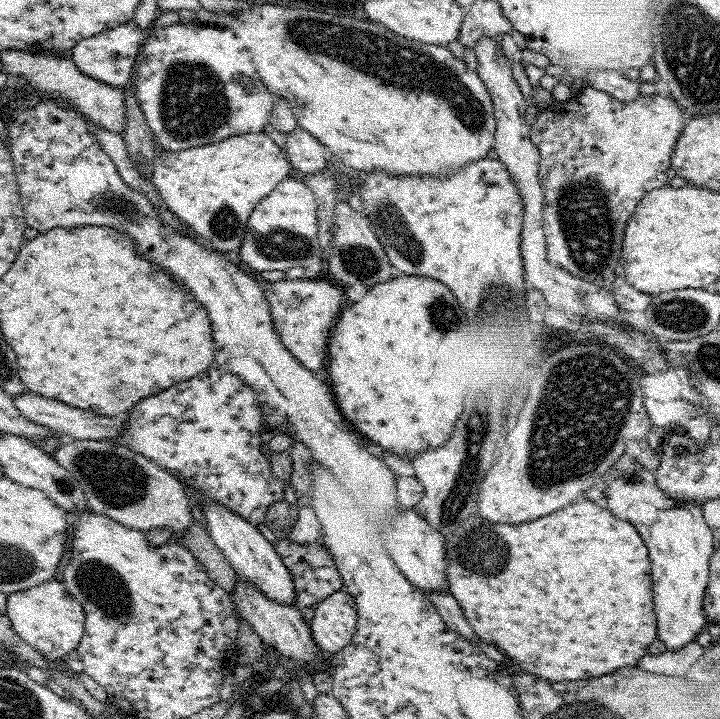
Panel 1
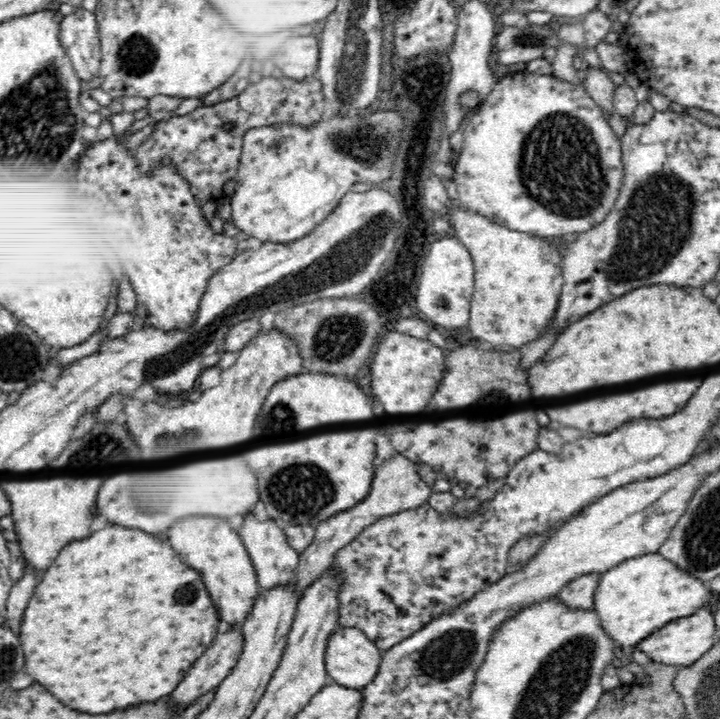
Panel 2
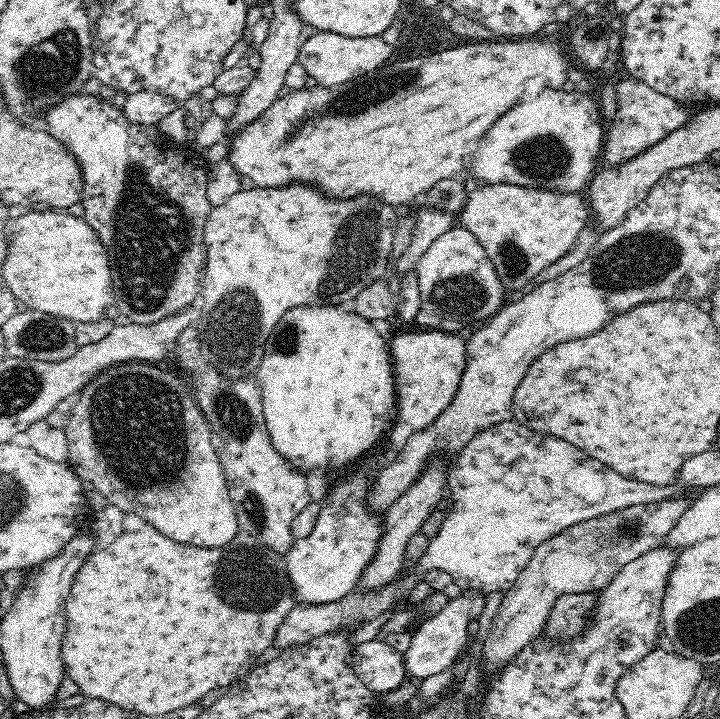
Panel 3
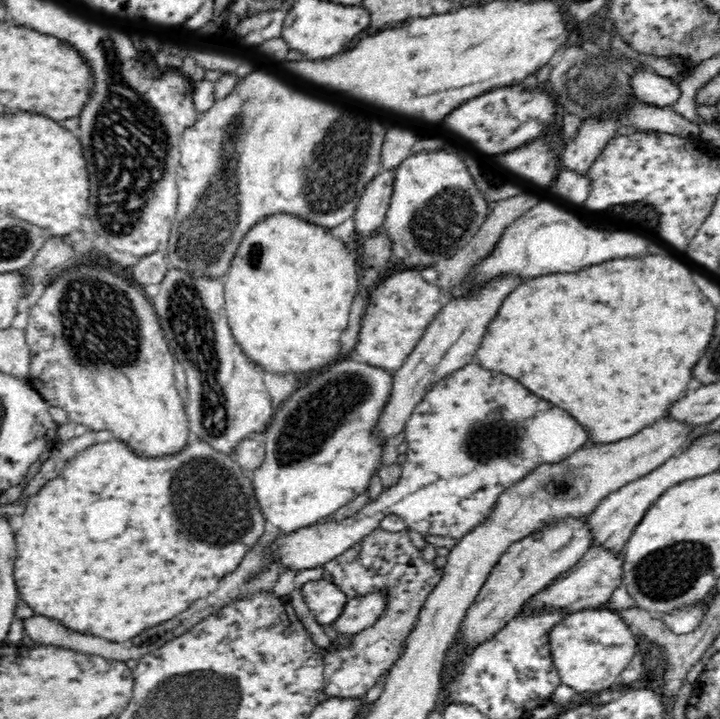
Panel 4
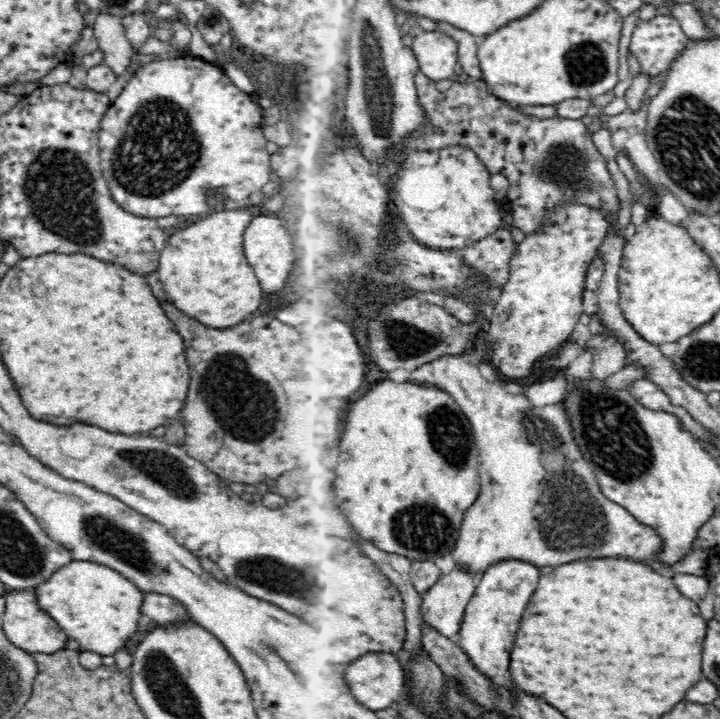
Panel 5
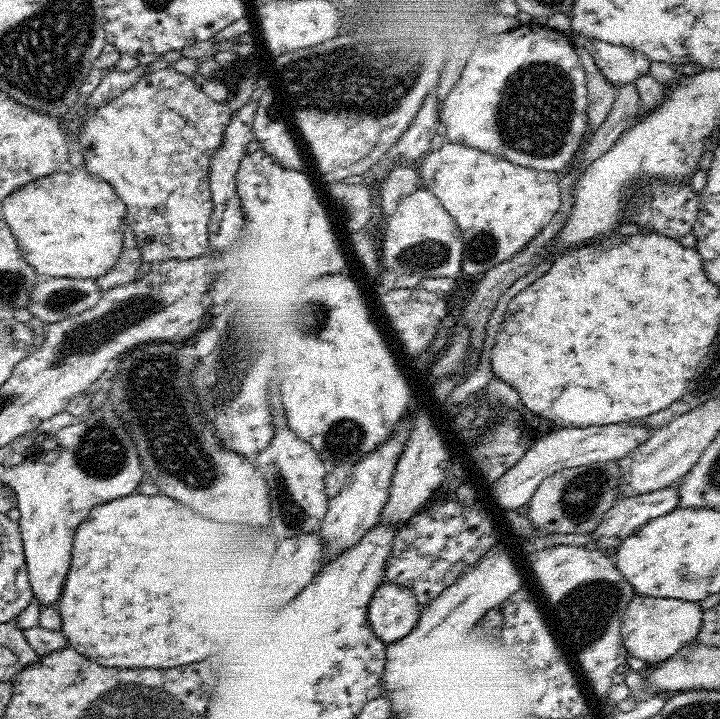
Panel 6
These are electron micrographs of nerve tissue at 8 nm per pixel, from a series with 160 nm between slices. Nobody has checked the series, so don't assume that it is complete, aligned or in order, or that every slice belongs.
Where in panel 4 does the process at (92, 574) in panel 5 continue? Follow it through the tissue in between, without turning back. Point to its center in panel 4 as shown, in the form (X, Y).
(699, 530)

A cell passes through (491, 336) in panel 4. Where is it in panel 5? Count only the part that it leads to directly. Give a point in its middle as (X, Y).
(128, 373)

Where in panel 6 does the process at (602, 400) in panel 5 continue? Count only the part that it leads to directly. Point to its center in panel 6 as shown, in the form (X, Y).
(54, 492)

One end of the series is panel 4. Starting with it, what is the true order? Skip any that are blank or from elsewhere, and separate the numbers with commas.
4, 3, 1, 6, 2, 5

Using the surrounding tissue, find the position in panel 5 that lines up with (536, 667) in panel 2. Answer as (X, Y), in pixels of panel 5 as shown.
(182, 666)

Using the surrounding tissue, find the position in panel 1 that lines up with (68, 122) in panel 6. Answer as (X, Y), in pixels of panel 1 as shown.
(680, 139)

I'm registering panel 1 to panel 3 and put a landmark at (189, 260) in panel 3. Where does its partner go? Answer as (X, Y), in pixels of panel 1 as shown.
(545, 226)

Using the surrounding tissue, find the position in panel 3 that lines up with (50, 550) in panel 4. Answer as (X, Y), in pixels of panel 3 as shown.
(102, 626)

